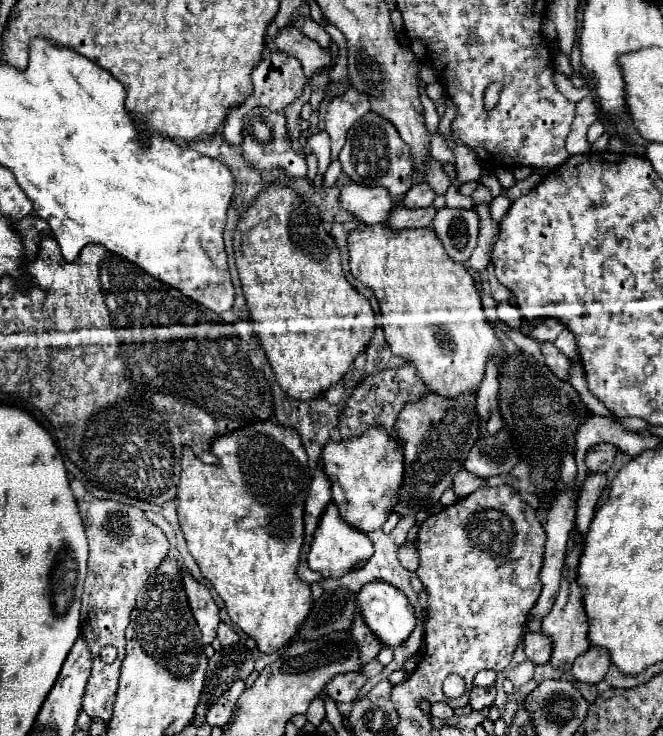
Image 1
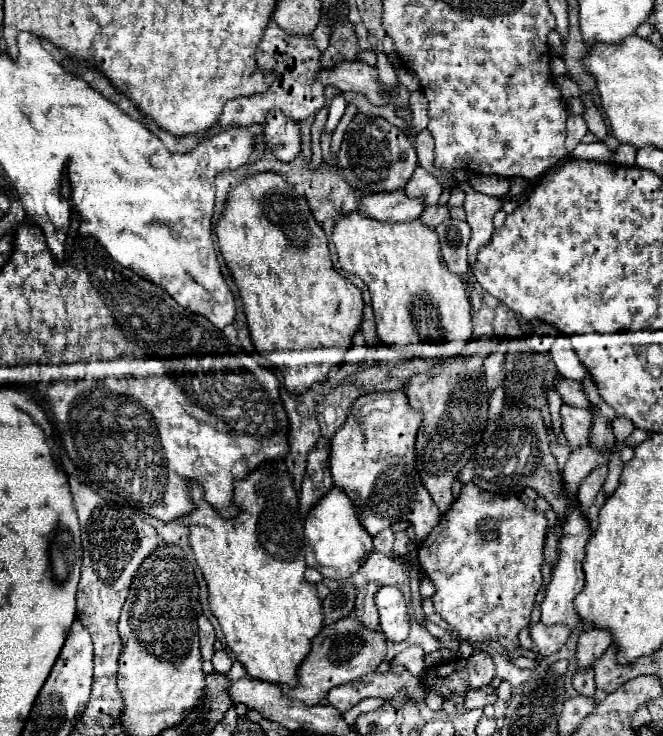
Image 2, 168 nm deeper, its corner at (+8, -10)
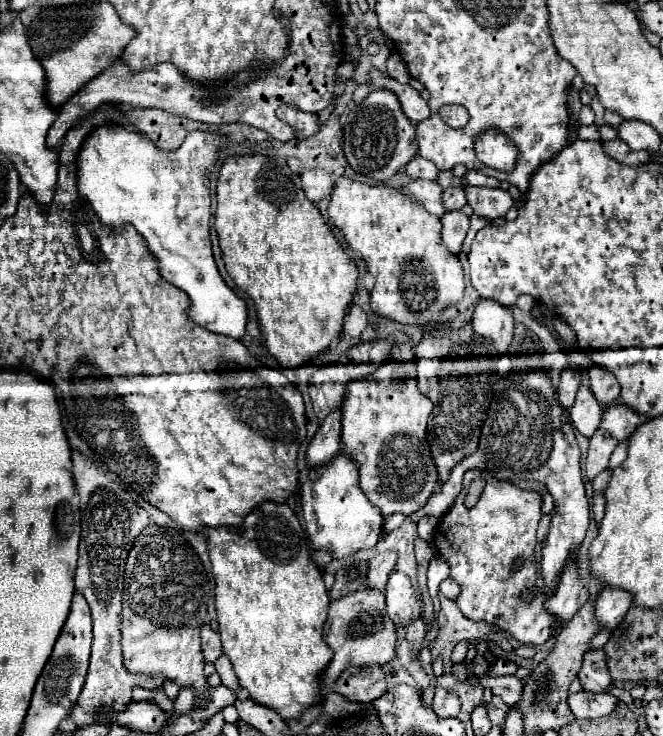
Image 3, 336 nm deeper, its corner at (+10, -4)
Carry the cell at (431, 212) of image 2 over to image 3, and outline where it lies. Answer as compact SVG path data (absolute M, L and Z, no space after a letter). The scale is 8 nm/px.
M462 186L444 190L442 202L444 202L444 208L446 208L446 210L460 210L460 208L466 204L466 196L464 196Z

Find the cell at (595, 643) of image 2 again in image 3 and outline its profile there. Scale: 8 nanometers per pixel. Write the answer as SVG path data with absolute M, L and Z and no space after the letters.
M602 590L594 608L598 628L614 630L628 610L630 610L630 594L626 594L624 590Z

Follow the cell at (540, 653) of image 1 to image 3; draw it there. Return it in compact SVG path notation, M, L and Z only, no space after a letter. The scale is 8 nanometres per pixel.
M572 562L566 566L558 590L548 598L548 602L544 602L544 608L562 628L574 618L574 614L586 604L586 600L588 600L588 588L582 586L576 562Z

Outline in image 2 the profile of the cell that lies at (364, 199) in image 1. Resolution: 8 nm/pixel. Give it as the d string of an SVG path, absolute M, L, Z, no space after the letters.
M404 190L400 192L380 192L372 196L364 196L360 200L358 210L374 220L380 222L408 222L416 220L424 212L426 204L420 200L410 200Z

